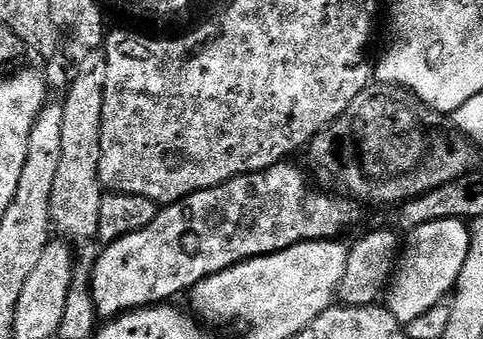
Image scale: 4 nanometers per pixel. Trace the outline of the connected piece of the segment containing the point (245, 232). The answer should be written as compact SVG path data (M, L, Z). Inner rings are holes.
M289 164L272 165L270 169L261 169L258 173L244 173L242 177L231 179L214 189L204 189L198 193L193 193L190 197L185 197L182 201L177 201L173 205L164 206L158 212L154 221L147 223L147 227L143 227L143 231L135 231L131 235L123 235L123 239L113 241L111 244L104 246L100 250L102 253L98 255L97 262L91 265L91 290L98 318L112 319L119 316L120 313L130 313L133 309L147 309L156 307L162 303L172 302L174 300L172 297L179 296L181 292L184 294L186 291L192 291L203 279L207 279L224 269L229 269L241 261L249 261L253 257L262 257L268 253L278 253L287 247L298 245L304 241L327 241L340 238L342 236L341 232L344 229L351 228L360 219L362 206L356 200L350 199L345 195L328 197L325 193L316 193L315 190L309 189L304 175L295 166Z

